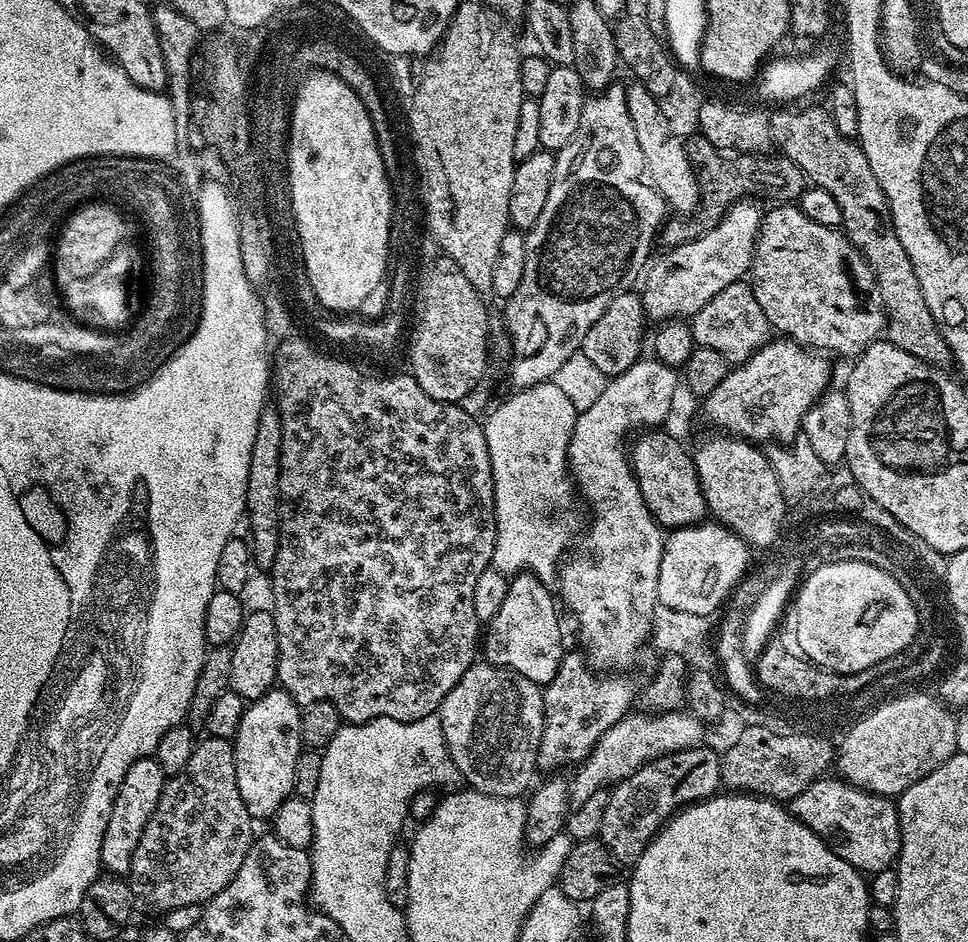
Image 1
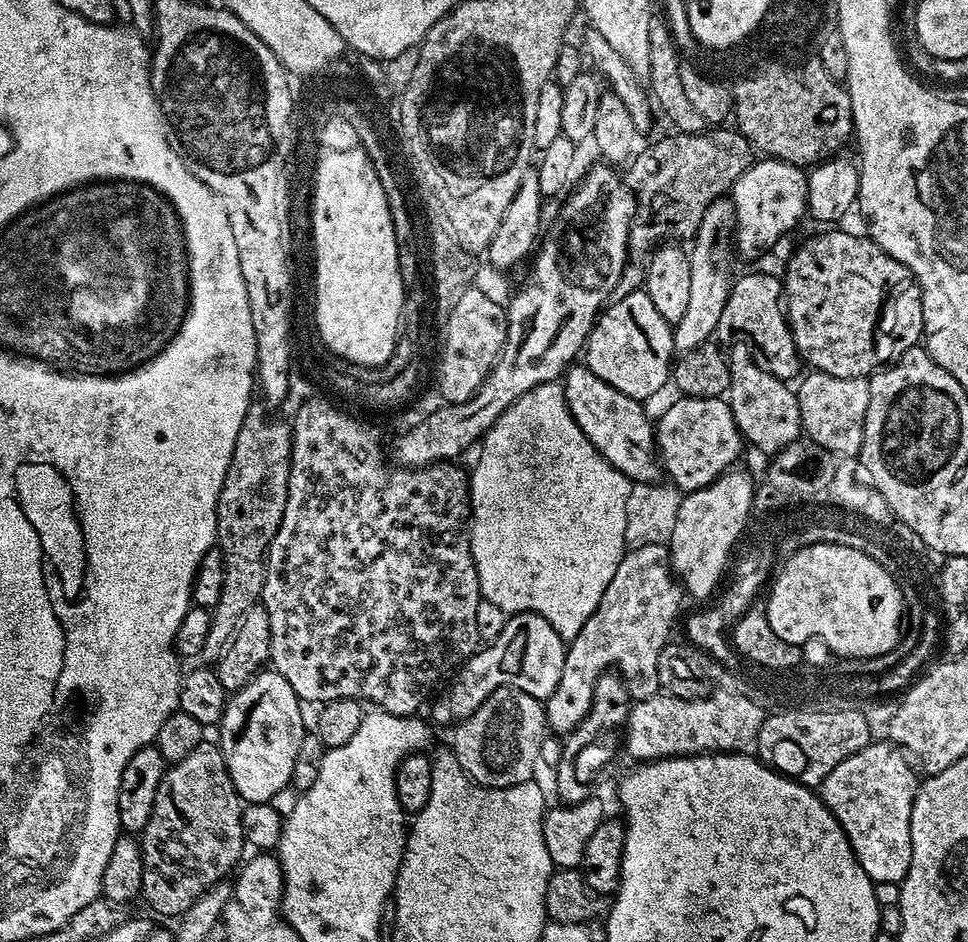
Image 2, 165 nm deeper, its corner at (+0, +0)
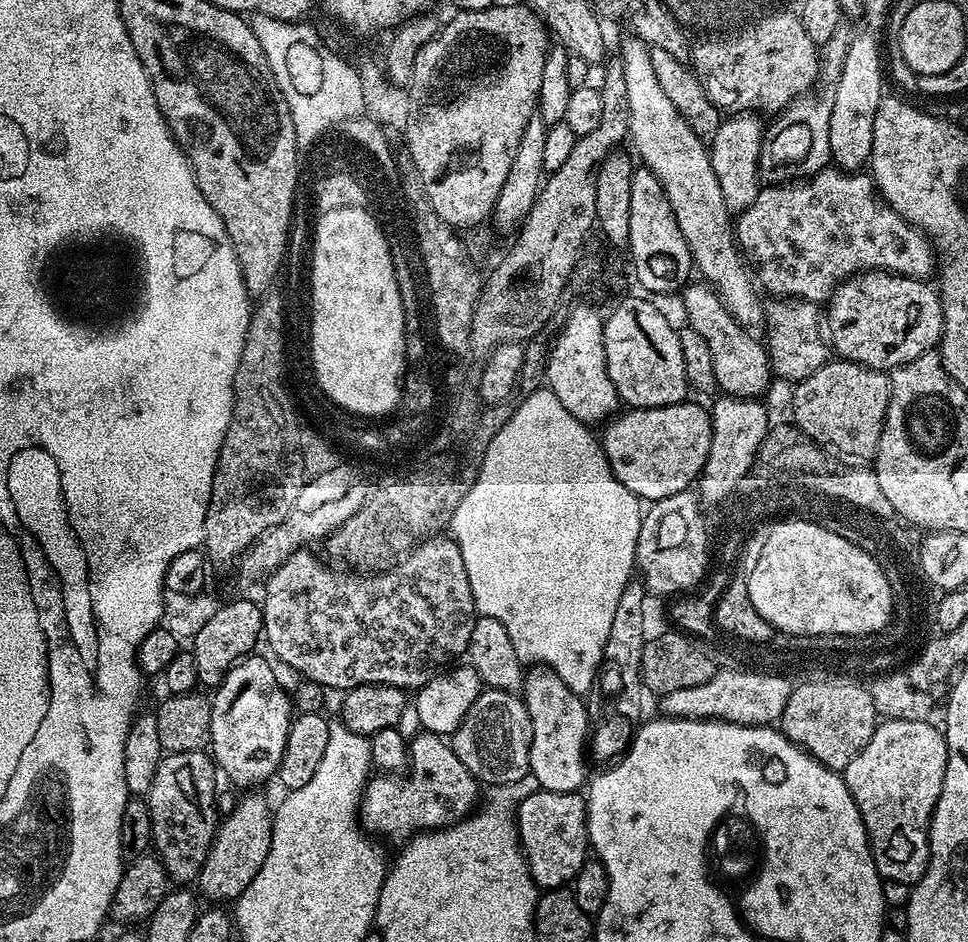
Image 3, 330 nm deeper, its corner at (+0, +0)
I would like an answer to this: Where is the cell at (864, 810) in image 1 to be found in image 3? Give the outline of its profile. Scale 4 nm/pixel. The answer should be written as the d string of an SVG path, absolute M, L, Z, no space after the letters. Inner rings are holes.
M887 720L877 723L870 742L843 770L844 784L850 790L860 811L872 857L884 880L897 880L914 885L920 881L928 865L928 824L932 811L942 794L942 782L946 778L948 744L943 731L922 720Z

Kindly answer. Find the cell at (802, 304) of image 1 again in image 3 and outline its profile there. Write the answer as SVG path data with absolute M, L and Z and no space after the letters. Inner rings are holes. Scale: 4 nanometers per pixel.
M865 270L855 278L849 279L847 282L841 283L836 291L830 297L830 305L832 309L828 312L828 317L823 317L822 328L826 333L826 339L830 345L831 351L835 353L839 359L849 360L855 364L861 364L867 368L879 368L881 370L891 370L899 368L901 364L908 364L914 358L918 358L923 352L931 352L940 343L940 335L944 332L944 315L942 314L942 306L940 305L940 293L935 287L928 285L929 281L924 278L914 276L897 276L896 273L887 270Z

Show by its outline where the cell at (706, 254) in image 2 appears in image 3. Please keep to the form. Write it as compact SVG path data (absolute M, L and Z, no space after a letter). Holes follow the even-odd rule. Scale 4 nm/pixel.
M751 111L738 112L729 115L723 121L710 142L710 155L714 174L718 178L718 186L722 186L722 198L726 202L729 213L739 214L755 204L756 195L760 193L762 181L760 178L760 145L766 131L765 125L760 125L761 117Z

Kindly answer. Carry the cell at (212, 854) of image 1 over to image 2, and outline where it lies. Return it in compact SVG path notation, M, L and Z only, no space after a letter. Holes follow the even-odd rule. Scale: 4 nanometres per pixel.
M201 742L186 758L165 767L162 782L158 782L158 794L154 794L150 822L146 822L139 837L144 863L142 900L160 916L178 918L190 910L206 890L241 863L246 852L242 834L244 804L230 778L230 770L226 770L226 758L219 743L208 743Z

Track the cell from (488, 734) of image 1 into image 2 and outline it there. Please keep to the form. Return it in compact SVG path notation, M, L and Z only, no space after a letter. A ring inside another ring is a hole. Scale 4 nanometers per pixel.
M513 687L497 688L472 714L457 723L454 731L450 751L456 755L462 770L471 780L477 780L488 788L509 788L537 775L536 764L541 763L540 751L546 739L546 725L544 705L535 696Z

